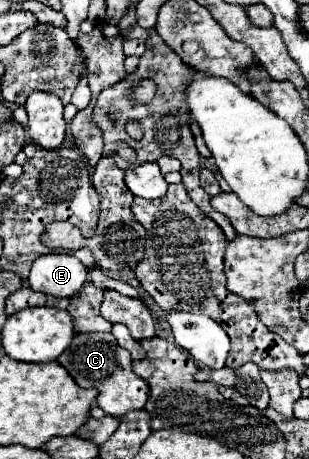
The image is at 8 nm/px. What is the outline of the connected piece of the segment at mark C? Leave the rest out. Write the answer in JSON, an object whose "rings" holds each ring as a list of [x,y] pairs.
{"rings":[[[76,334],[68,350],[60,354],[58,364],[70,372],[78,386],[96,388],[96,402],[110,416],[122,418],[128,410],[140,410],[148,400],[148,384],[132,372],[130,352],[120,348],[112,334]]]}

